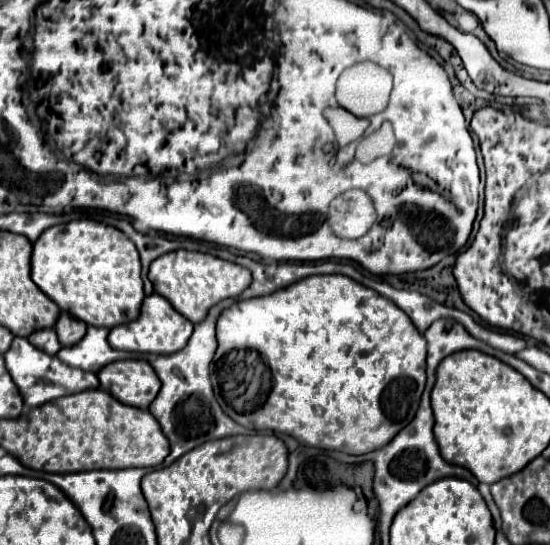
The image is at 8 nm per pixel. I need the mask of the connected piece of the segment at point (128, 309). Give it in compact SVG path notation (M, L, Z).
M73 220L45 230L45 234L41 234L41 238L33 244L31 278L63 312L73 314L89 326L113 328L133 322L139 316L139 308L145 298L137 248L121 230L95 220Z

